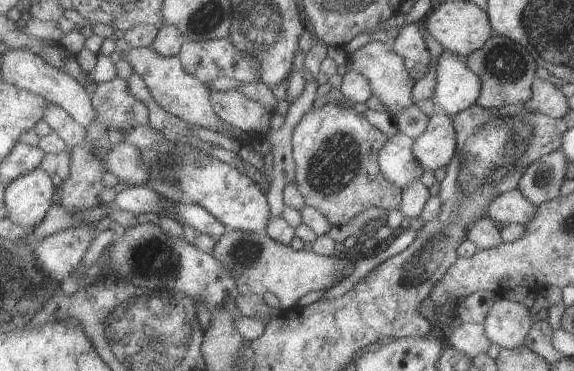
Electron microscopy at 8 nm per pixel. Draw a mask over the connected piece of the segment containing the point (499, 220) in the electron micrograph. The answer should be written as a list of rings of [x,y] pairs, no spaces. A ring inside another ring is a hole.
[[[515,188],[505,193],[496,195],[491,203],[488,203],[486,216],[496,225],[508,225],[510,223],[528,223],[536,211],[536,206],[527,201],[520,191]]]

